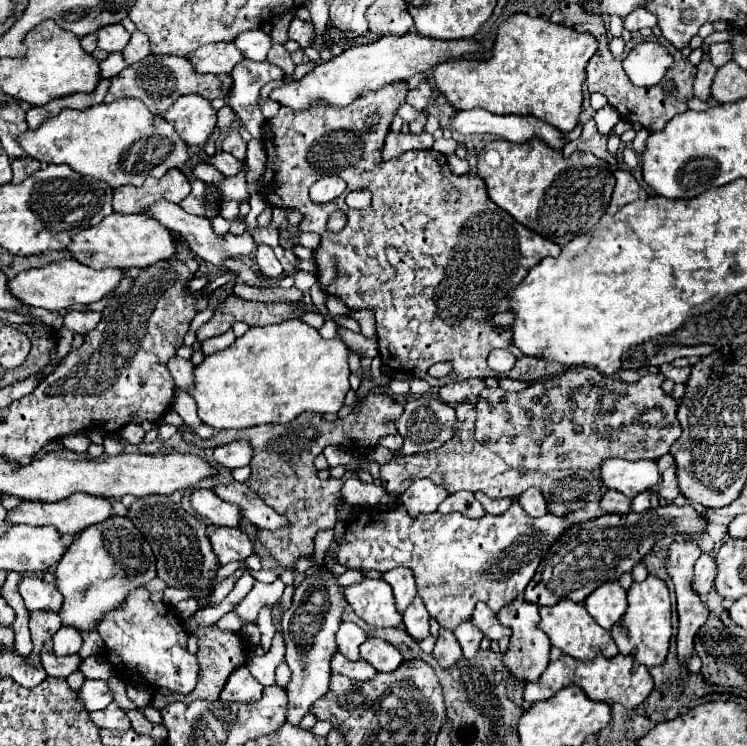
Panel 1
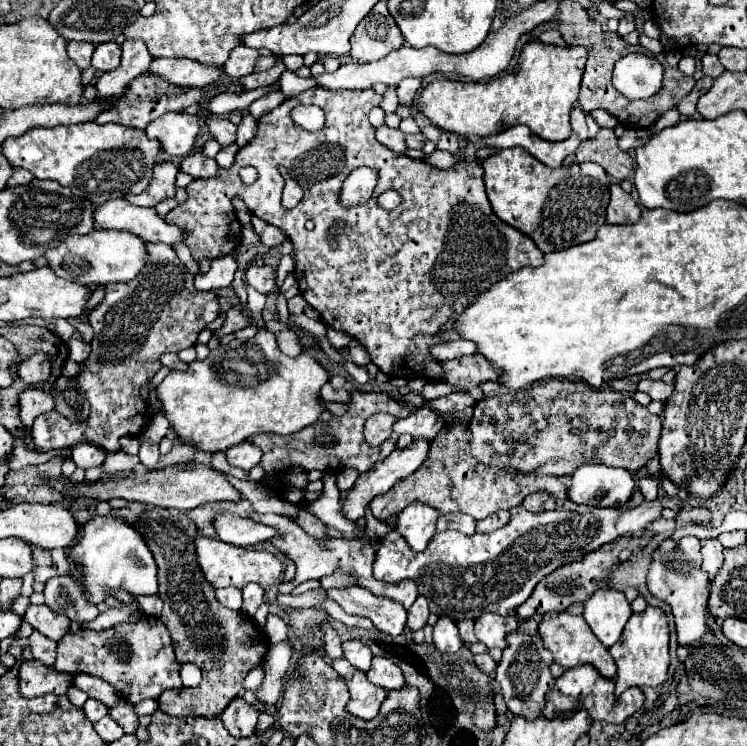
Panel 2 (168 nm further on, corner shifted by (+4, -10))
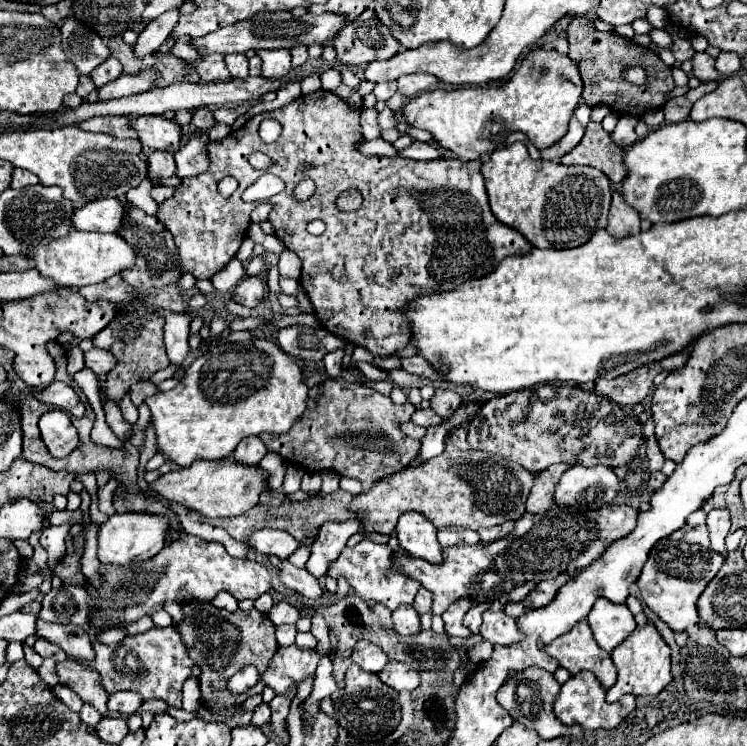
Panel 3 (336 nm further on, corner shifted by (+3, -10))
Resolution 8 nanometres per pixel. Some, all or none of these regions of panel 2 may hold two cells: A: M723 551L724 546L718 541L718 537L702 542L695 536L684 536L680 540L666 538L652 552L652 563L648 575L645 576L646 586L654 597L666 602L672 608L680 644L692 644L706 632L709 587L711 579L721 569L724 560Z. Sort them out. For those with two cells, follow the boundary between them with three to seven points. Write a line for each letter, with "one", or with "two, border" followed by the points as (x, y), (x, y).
A: two, border (702, 542), (700, 545), (702, 556), (701, 569), (710, 579)

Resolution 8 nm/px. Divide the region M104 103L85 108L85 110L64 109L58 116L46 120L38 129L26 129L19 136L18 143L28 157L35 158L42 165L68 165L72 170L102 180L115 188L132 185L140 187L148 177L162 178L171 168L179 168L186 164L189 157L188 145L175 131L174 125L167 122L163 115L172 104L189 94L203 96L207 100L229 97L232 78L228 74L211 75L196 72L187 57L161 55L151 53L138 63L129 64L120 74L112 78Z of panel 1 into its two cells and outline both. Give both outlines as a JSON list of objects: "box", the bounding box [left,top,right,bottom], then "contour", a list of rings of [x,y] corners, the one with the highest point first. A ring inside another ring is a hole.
[{"box":[104,53,232,115],"contour":[[[151,53],[138,63],[129,64],[120,74],[112,78],[110,88],[104,98],[104,103],[114,102],[122,98],[142,100],[153,114],[164,115],[172,104],[189,94],[203,96],[207,100],[229,97],[232,78],[228,74],[211,75],[196,72],[187,57],[176,55],[161,55]]]},{"box":[18,98,189,188],"contour":[[[122,98],[114,102],[102,103],[85,110],[64,109],[58,116],[46,120],[38,129],[26,129],[19,136],[18,143],[28,157],[35,158],[42,165],[68,165],[72,170],[102,180],[115,188],[132,185],[140,187],[148,177],[162,178],[171,168],[179,168],[186,164],[189,157],[188,145],[175,131],[174,125],[167,122],[163,115],[153,114],[142,100]]]}]

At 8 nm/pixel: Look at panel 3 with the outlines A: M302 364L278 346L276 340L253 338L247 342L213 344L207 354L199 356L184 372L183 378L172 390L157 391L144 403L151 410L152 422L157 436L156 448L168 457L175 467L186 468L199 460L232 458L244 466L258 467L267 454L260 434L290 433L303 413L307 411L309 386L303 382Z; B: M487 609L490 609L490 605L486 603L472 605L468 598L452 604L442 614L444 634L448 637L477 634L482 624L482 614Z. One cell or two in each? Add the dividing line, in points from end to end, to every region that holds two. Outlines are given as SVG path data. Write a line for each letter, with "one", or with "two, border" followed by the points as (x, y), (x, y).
A: two, border (259, 436), (254, 434), (246, 436), (234, 448), (230, 455), (231, 457)
B: two, border (472, 605), (462, 618), (462, 623), (472, 632)

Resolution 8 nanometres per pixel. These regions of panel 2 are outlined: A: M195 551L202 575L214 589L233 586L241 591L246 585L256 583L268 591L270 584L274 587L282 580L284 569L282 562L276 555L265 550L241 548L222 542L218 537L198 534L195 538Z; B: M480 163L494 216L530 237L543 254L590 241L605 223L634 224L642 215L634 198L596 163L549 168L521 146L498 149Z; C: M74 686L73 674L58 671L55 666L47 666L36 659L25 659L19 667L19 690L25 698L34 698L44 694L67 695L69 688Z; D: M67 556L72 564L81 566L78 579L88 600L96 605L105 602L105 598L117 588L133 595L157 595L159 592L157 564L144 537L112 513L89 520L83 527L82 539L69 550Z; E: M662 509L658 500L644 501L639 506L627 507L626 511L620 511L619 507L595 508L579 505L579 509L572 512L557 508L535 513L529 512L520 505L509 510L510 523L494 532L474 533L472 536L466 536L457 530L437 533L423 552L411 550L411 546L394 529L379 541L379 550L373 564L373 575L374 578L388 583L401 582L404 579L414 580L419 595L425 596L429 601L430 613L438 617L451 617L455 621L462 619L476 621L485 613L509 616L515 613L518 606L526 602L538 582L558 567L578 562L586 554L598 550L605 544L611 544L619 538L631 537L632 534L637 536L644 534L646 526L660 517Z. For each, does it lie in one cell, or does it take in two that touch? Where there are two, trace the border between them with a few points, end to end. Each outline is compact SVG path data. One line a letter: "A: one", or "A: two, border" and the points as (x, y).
A: one
B: two, border (612, 182), (608, 189), (610, 195), (606, 207), (605, 222)
C: one
D: one
E: one

